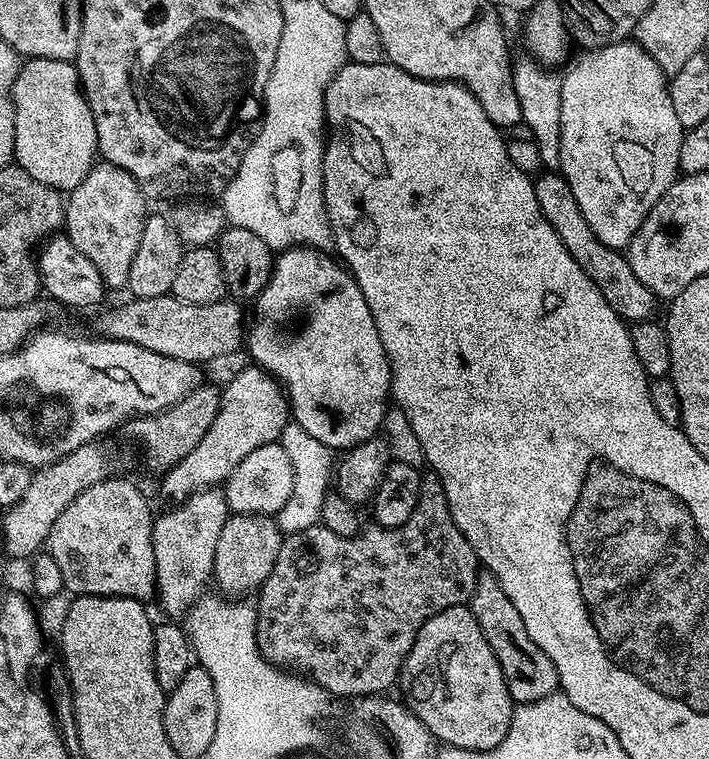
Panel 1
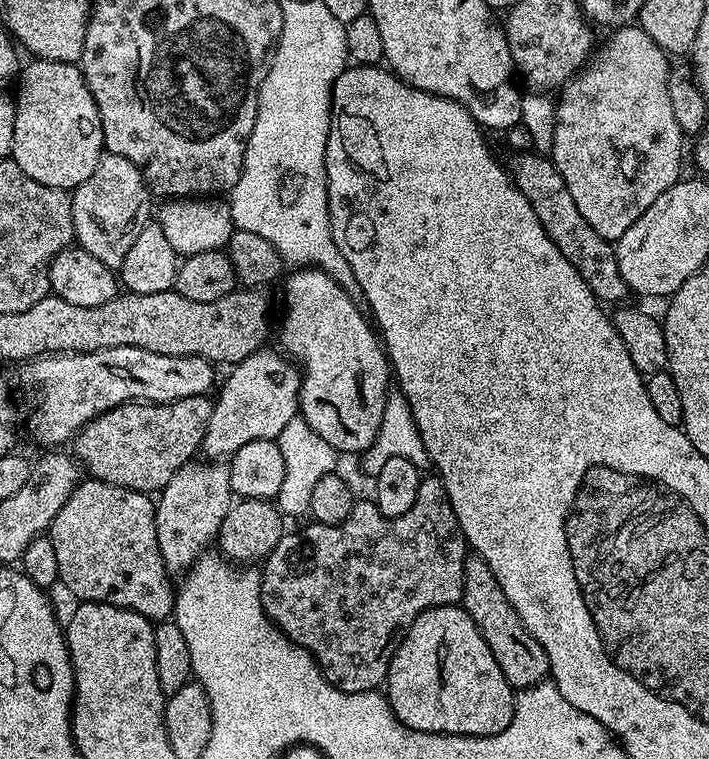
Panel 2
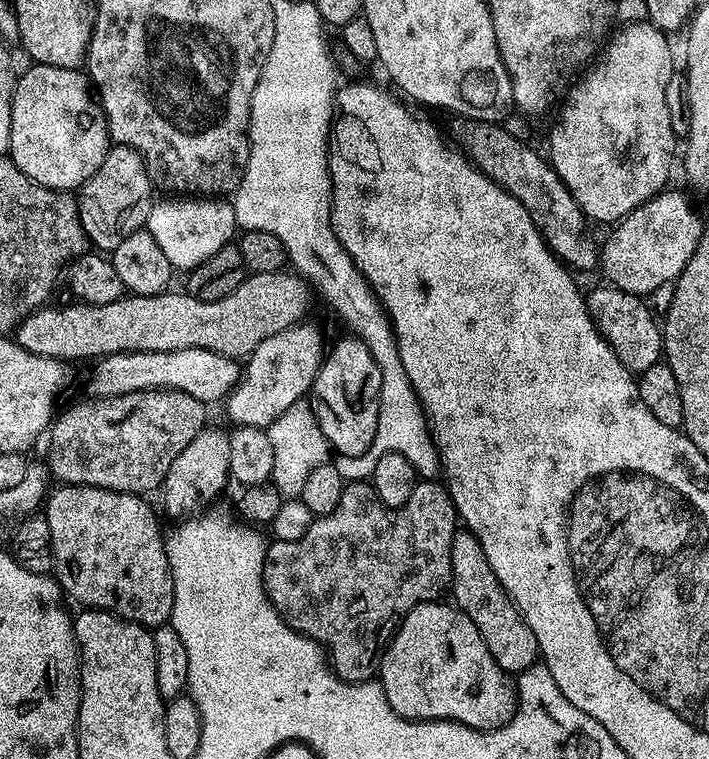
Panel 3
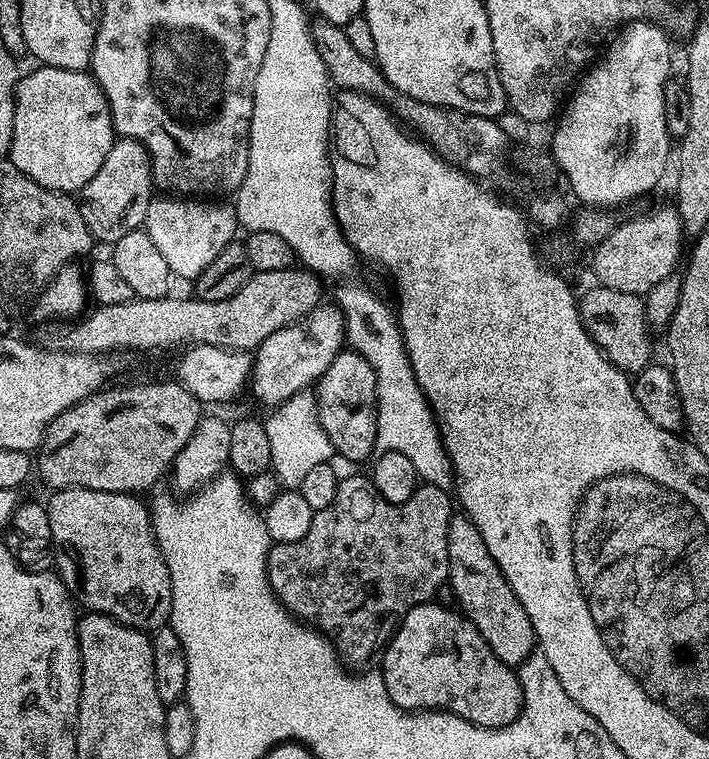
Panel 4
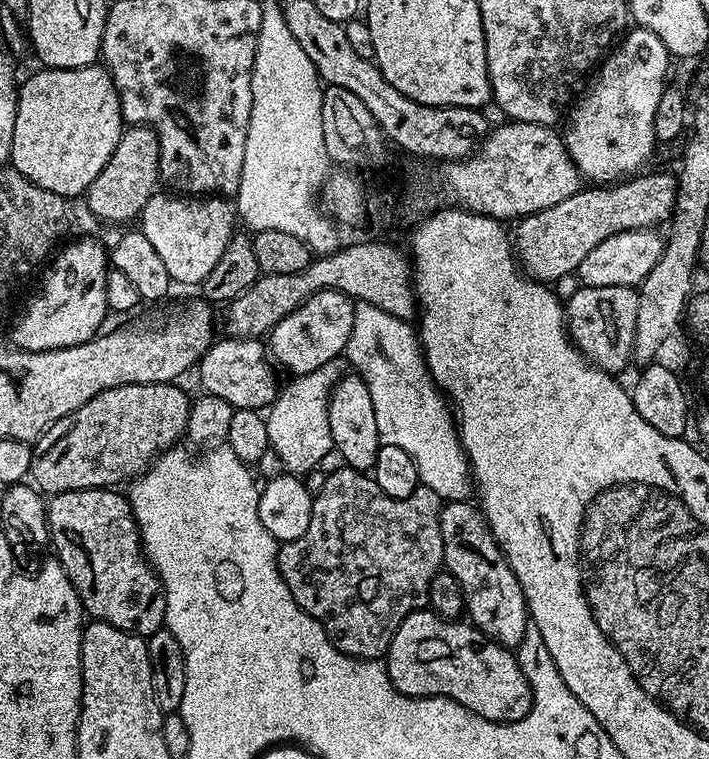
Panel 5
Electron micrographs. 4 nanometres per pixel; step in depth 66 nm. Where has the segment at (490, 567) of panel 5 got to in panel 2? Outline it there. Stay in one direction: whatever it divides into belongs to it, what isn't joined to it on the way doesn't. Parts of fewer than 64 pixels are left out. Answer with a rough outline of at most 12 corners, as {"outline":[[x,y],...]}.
{"outline":[[481,556],[464,563],[462,607],[513,689],[549,675],[544,647]]}

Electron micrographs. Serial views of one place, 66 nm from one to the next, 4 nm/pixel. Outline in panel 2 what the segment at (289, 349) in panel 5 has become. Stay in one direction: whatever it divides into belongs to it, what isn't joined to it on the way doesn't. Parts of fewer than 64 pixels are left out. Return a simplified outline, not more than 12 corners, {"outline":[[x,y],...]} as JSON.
{"outline":[[268,346],[214,396],[202,452],[275,440],[300,410],[302,372]]}

